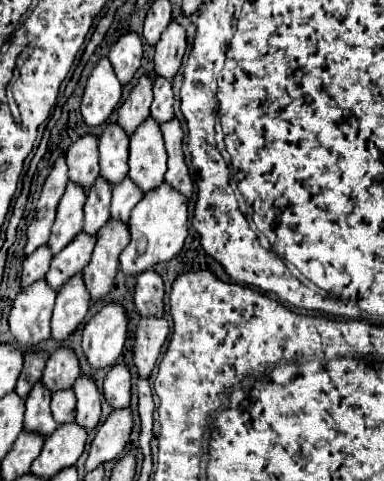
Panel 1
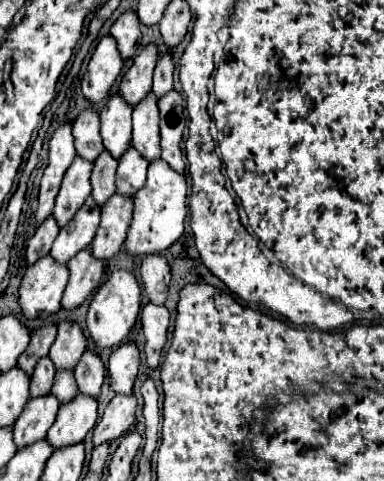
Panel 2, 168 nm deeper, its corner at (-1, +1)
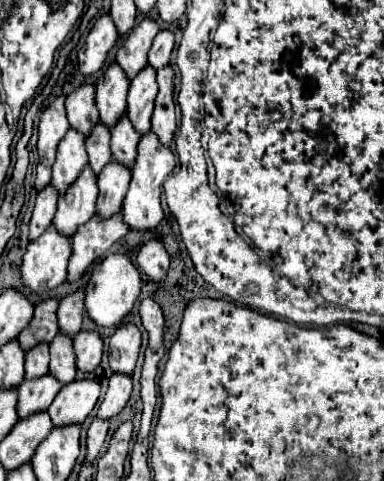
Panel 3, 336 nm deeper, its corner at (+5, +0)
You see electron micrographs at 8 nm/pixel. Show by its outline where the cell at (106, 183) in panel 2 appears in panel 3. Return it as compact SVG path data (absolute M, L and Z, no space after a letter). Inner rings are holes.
M98 123L90 135L90 139L86 139L86 153L88 153L88 161L90 161L90 169L100 175L102 169L112 161L112 153L110 153L110 131L106 131L106 127L102 127L102 123Z

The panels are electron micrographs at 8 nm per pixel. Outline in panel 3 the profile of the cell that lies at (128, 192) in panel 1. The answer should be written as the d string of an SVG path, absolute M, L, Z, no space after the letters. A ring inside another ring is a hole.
M126 115L112 127L110 133L112 133L112 141L110 141L112 157L116 159L116 163L132 169L136 161L136 147L138 147L140 135L134 131L134 127L130 127L130 121L126 119Z

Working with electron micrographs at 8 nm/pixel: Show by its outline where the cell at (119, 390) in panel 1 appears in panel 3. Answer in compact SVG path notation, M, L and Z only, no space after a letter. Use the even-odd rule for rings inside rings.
M122 325L110 337L110 367L122 375L132 375L140 353L140 331L134 325Z

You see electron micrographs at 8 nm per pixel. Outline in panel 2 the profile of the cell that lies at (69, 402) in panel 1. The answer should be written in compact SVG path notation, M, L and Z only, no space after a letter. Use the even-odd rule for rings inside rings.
M58 370L54 384L52 384L52 394L60 400L60 404L70 402L78 394L76 380L72 378L72 370Z

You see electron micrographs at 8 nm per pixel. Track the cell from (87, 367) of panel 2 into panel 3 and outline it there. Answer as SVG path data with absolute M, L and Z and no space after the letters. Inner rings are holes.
M80 331L78 337L74 337L74 351L76 351L76 367L82 373L94 373L94 369L100 365L104 343L98 333Z

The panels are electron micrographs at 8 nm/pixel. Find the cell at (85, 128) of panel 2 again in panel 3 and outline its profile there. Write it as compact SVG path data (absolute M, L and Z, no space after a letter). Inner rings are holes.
M82 85L66 97L66 113L70 127L84 137L90 137L98 123L98 109L94 107L94 85Z

